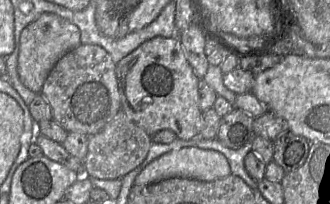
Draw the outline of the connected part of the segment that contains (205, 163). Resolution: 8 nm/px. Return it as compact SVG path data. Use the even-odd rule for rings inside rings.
M184 147L150 162L135 178L135 185L156 183L170 178L214 181L231 174L227 158L214 150Z

